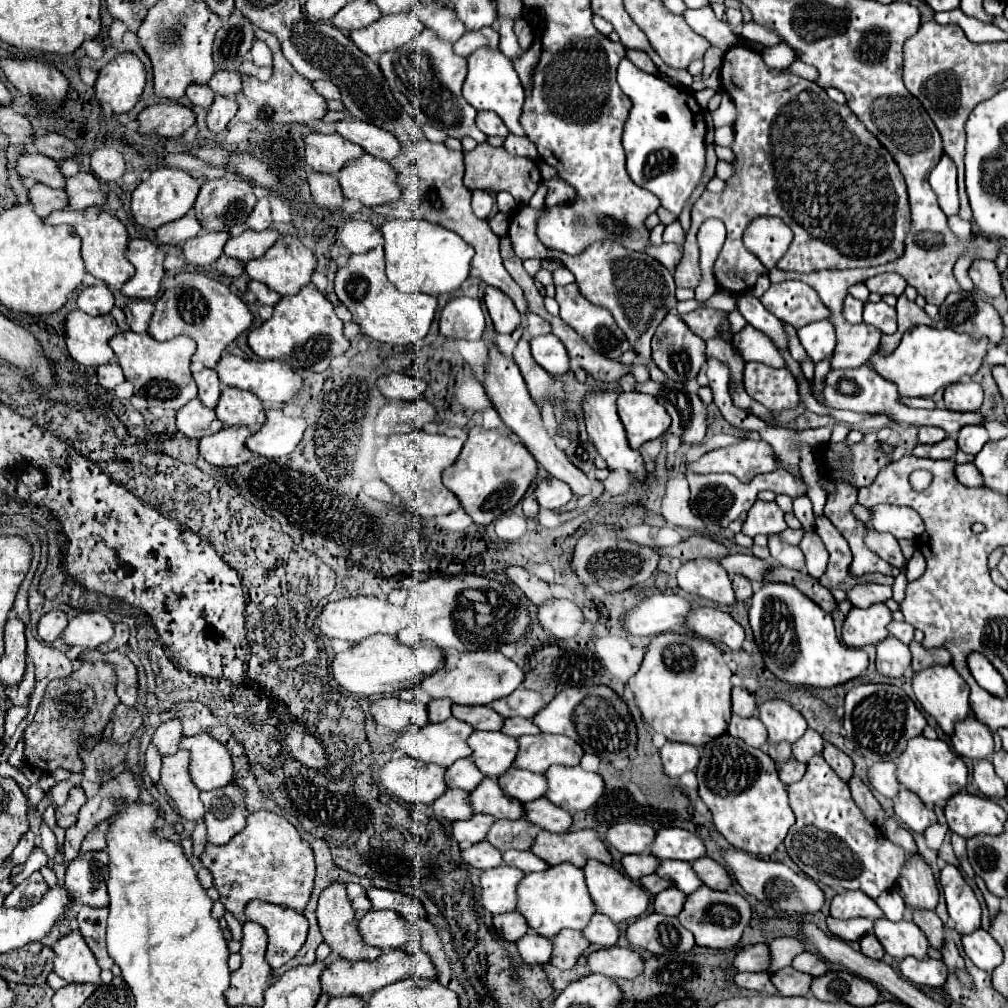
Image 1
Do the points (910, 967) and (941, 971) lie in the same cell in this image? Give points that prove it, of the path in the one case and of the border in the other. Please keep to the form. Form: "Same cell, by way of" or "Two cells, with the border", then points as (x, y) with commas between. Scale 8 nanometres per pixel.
Same cell, by way of (926, 970)

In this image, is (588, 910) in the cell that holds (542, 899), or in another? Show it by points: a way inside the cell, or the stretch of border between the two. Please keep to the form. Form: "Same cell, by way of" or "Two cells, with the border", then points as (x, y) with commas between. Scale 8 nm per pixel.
Same cell, by way of (564, 909)

